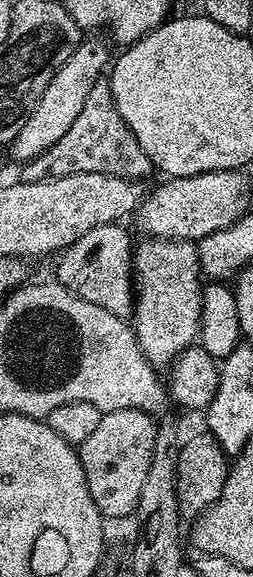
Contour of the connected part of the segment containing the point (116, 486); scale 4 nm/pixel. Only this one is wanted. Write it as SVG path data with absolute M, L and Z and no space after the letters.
M123 409L101 416L97 429L78 446L80 471L86 479L88 499L94 503L97 514L103 518L130 515L136 512L136 504L142 495L142 483L150 471L150 459L154 455L158 421L153 414L137 409Z

